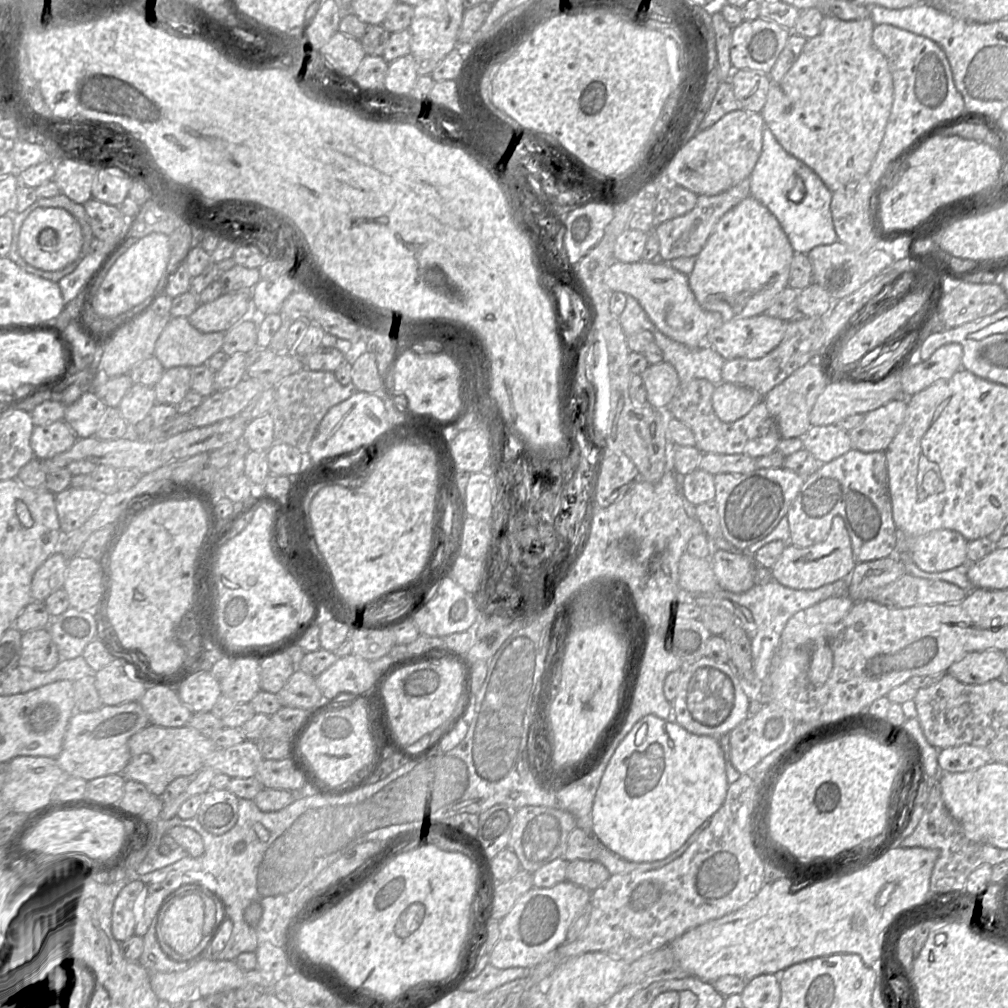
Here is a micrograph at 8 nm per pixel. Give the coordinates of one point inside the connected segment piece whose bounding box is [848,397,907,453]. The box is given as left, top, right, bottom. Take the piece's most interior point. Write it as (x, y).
(875, 433)

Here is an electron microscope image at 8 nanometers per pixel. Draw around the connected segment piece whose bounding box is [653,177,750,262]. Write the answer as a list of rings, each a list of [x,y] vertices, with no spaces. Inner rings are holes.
[[[750,177],[736,186],[714,196],[698,195],[695,207],[683,216],[656,226],[653,233],[659,241],[659,255],[664,262],[679,257],[696,257],[705,246],[718,221],[742,200],[750,196]]]

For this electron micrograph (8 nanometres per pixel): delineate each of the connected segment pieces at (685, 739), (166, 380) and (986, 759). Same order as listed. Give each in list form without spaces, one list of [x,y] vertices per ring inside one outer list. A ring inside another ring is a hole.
[[[655,715],[640,719],[616,748],[601,778],[592,806],[594,837],[613,853],[637,863],[662,860],[679,850],[725,800],[729,783],[718,739],[692,734]]]
[[[179,366],[165,370],[154,386],[156,403],[177,406],[191,391],[191,369]]]
[[[973,745],[954,746],[938,752],[938,765],[941,772],[975,770],[992,761],[991,754],[987,750]]]

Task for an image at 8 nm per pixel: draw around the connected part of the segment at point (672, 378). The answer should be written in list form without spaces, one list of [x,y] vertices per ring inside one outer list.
[[[667,362],[649,365],[640,375],[647,391],[647,403],[656,410],[665,410],[680,380],[675,368]]]

